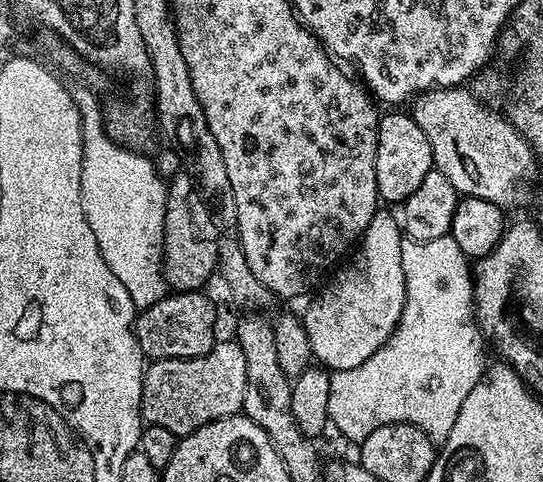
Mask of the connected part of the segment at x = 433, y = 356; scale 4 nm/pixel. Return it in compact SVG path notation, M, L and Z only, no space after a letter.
M451 233L438 240L419 242L405 236L402 240L402 272L406 272L406 304L402 324L395 332L358 368L331 371L330 408L328 421L340 434L345 434L353 444L363 442L374 428L382 428L386 424L405 422L422 428L430 436L430 440L443 444L450 436L450 428L454 428L454 420L458 420L458 412L462 408L462 400L470 393L470 388L478 384L484 377L484 346L486 339L480 332L476 322L476 311L472 301L474 270L470 260L454 244Z

